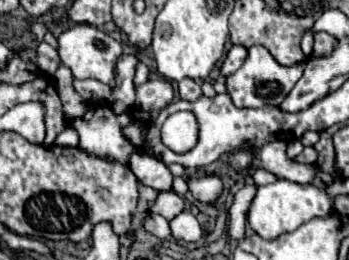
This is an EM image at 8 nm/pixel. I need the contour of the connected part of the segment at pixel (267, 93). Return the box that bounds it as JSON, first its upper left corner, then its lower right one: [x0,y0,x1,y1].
[226,46,304,108]

